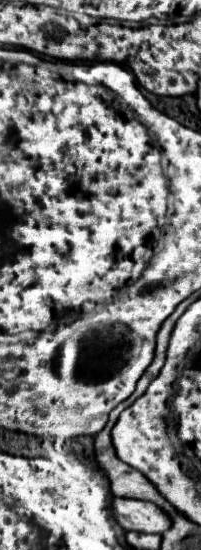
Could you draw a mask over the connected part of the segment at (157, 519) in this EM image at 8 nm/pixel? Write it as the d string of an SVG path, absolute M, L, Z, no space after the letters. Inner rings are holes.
M115 498L113 514L125 530L163 534L167 526L171 526L171 520L167 518L167 514L163 514L163 510L159 510L159 506L155 506L153 502Z

